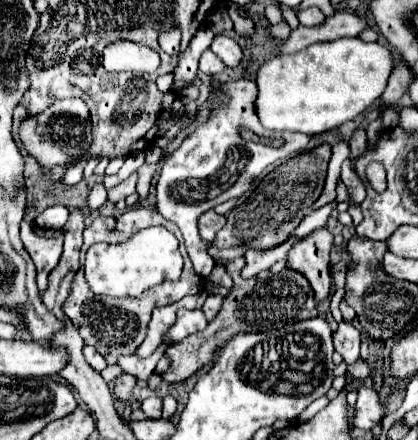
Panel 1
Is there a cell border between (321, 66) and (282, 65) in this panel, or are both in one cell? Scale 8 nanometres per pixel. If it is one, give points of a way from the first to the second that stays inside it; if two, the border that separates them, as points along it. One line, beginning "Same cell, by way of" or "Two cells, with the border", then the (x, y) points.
Same cell, by way of (301, 69)

